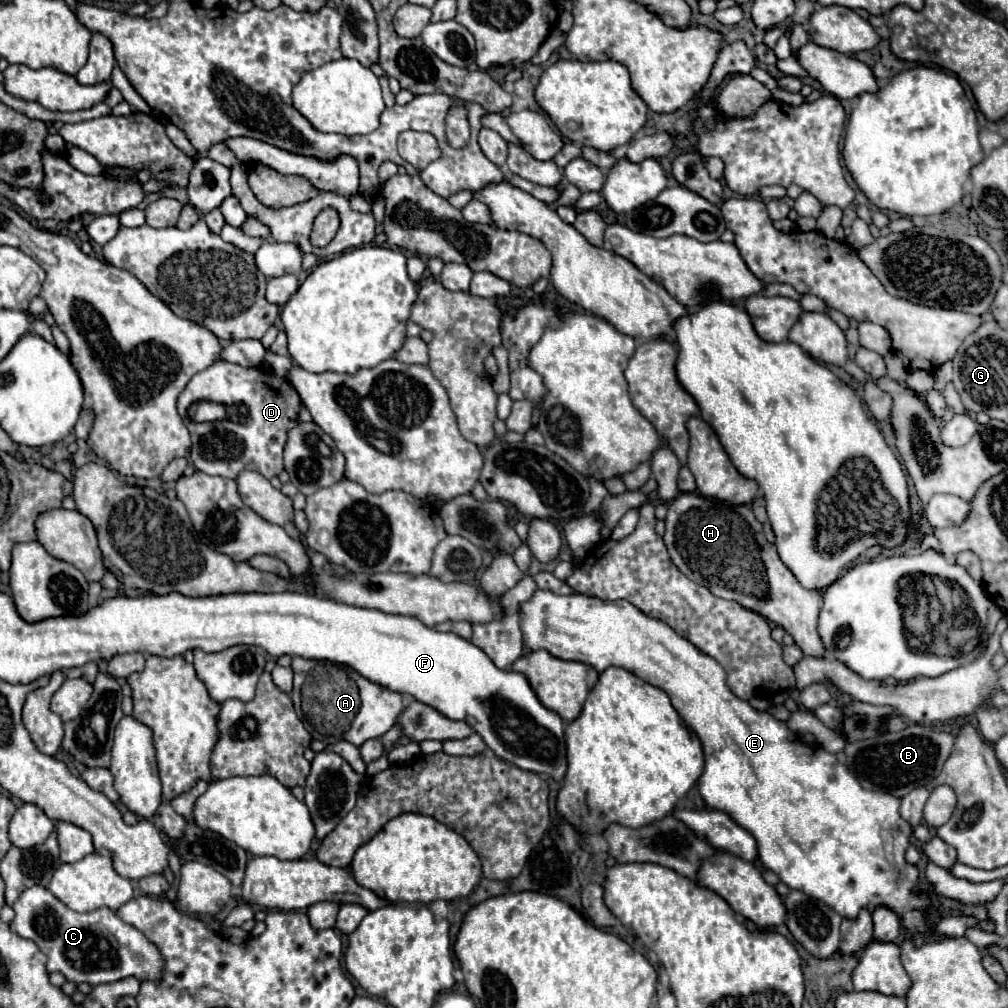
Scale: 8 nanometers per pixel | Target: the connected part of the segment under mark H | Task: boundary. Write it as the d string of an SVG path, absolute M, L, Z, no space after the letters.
M684 492L668 506L664 542L672 562L692 582L706 586L718 598L734 600L782 626L804 656L824 658L828 654L816 630L822 606L820 592L804 588L790 568L786 568L776 546L764 538L762 524L750 506L732 506L696 492Z

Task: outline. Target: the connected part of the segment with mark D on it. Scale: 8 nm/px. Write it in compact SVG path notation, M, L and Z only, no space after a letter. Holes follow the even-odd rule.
M216 360L206 370L194 374L184 392L178 396L178 414L192 436L190 458L196 470L224 478L236 478L242 470L260 472L264 478L278 476L284 470L282 452L288 432L300 424L300 408L302 400L286 378L224 360ZM198 400L238 408L242 406L244 412L232 412L230 418L198 424L188 418L188 406Z

